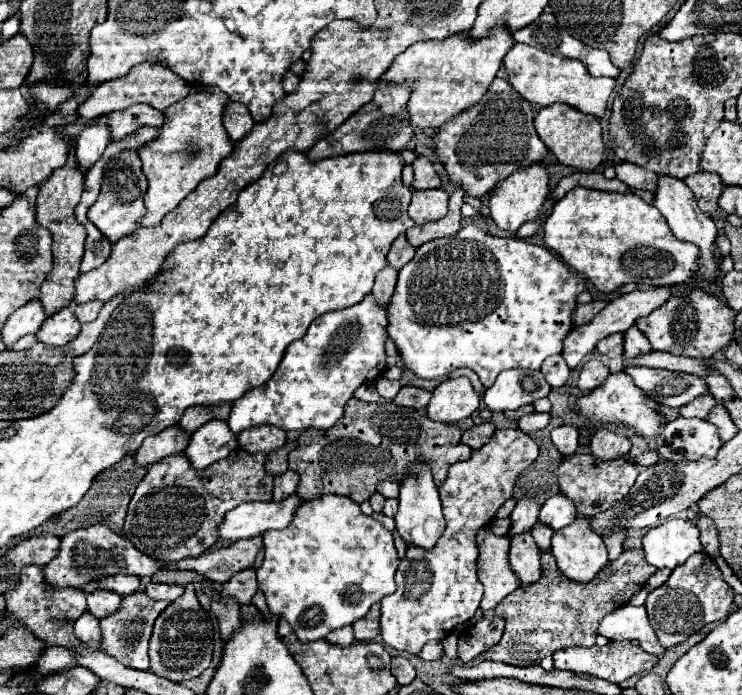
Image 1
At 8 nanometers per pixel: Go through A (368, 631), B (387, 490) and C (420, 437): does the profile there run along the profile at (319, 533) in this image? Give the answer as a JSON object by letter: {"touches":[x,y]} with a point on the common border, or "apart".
{"A":{"touches":[366,613]},"B":"apart","C":{"touches":[334,493]}}

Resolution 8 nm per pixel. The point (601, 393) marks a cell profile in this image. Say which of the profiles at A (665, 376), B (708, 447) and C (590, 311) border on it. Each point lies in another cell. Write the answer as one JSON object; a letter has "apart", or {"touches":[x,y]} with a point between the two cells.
{"A":{"touches":[635,384]},"B":{"touches":[660,428]},"C":"apart"}

